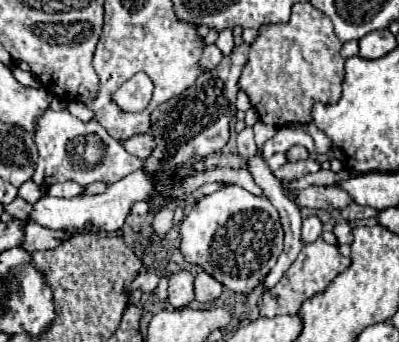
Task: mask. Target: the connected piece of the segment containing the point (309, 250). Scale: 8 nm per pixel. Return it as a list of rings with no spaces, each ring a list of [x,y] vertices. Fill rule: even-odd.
[[[323,238],[315,240],[313,244],[305,244],[303,250],[299,252],[297,260],[295,260],[295,262],[291,264],[291,268],[283,274],[281,282],[279,282],[273,290],[263,292],[263,298],[261,298],[261,304],[259,304],[261,316],[273,318],[273,316],[281,316],[281,314],[297,314],[299,308],[301,308],[301,304],[303,304],[307,298],[311,298],[311,296],[317,294],[317,292],[323,292],[323,290],[329,286],[329,282],[331,282],[337,274],[341,274],[349,264],[351,264],[351,260],[345,258],[343,254],[339,254],[337,246],[327,244]]]

